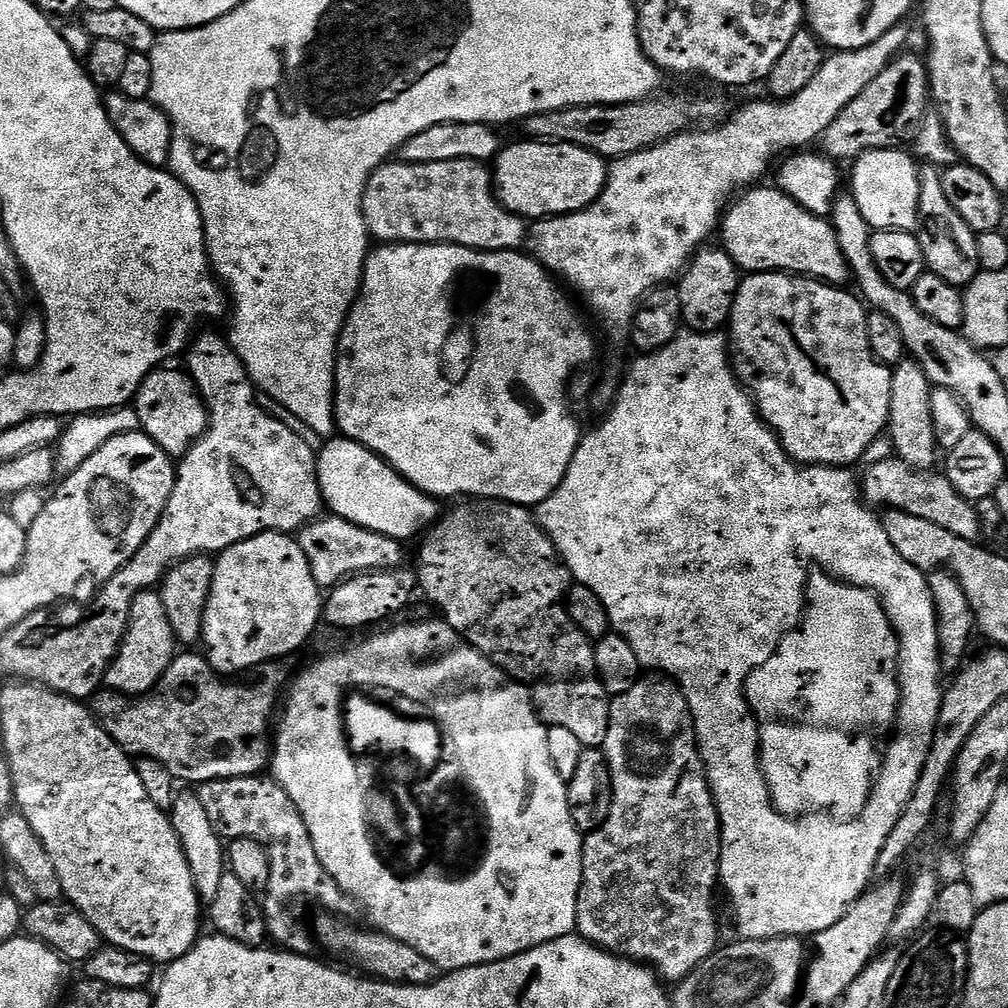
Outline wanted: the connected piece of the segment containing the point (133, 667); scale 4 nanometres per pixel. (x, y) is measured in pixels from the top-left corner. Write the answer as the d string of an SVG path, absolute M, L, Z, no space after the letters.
M159 591L140 592L134 598L128 615L128 628L120 649L108 664L102 681L105 689L120 692L123 696L146 696L160 681L170 662L178 654L178 641L174 630L170 630L170 618L166 618L166 606L162 606Z

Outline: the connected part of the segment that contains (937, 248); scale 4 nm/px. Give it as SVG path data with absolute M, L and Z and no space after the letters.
M936 166L920 168L920 219L914 235L920 242L927 271L938 274L938 278L950 282L950 286L964 290L982 269L982 249L976 241L977 232L966 226L958 210L954 210L954 206L950 206L947 201L946 194L942 191L940 174L941 169Z

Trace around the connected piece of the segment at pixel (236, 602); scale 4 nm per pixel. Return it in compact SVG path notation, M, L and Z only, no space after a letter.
M263 532L262 534L258 534L254 538L246 538L242 542L238 542L234 546L230 546L225 552L219 553L215 557L216 561L216 569L214 570L214 586L210 590L210 602L206 606L206 618L204 619L204 634L202 637L202 644L203 647L208 647L206 649L206 655L208 657L208 661L210 662L210 666L218 673L221 674L236 674L232 672L244 672L247 670L247 668L252 668L252 670L259 669L260 665L267 664L269 662L275 661L277 658L284 658L280 656L288 656L291 654L291 652L296 652L299 650L300 647L303 646L304 643L307 642L308 639L312 636L312 631L316 628L316 623L319 625L322 620L322 613L324 611L324 596L322 595L322 589L320 586L320 583L316 581L314 578L314 574L310 570L310 562L306 558L306 554L302 550L302 546L300 545L299 539L293 538L289 533L287 532Z

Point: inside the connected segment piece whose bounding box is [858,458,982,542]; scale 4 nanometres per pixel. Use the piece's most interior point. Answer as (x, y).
(890, 484)

